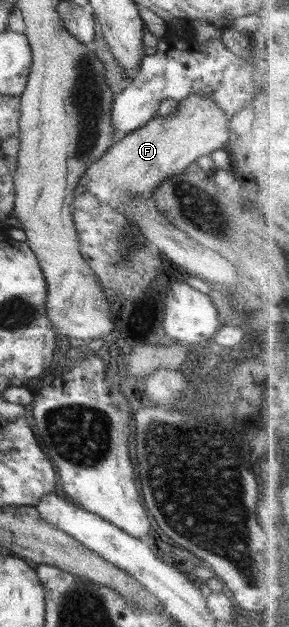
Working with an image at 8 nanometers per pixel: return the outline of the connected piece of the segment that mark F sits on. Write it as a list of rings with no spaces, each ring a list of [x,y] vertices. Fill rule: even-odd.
[[[191,95],[178,103],[178,108],[170,116],[158,115],[146,122],[146,126],[124,135],[80,176],[78,183],[102,204],[124,215],[122,200],[126,196],[150,197],[158,182],[164,182],[174,174],[182,174],[200,156],[224,148],[232,132],[230,122],[232,120],[224,114],[224,110],[211,99]]]

